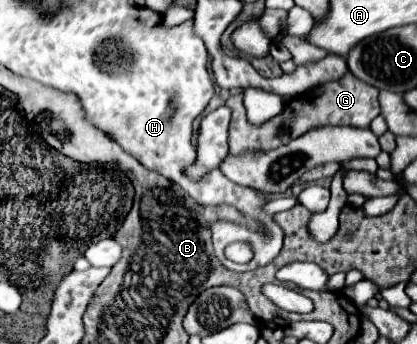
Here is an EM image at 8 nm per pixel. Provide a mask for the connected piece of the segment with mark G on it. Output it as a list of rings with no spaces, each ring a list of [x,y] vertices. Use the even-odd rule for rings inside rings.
[[[348,72],[338,80],[320,84],[304,94],[298,94],[290,98],[284,104],[284,110],[262,122],[262,124],[250,124],[242,106],[242,96],[230,96],[226,100],[226,106],[232,110],[230,118],[230,154],[246,154],[246,152],[268,152],[276,150],[290,140],[302,136],[304,132],[316,128],[316,126],[358,126],[368,128],[370,120],[380,114],[378,104],[378,90],[364,84],[362,80],[354,80],[354,76]]]

